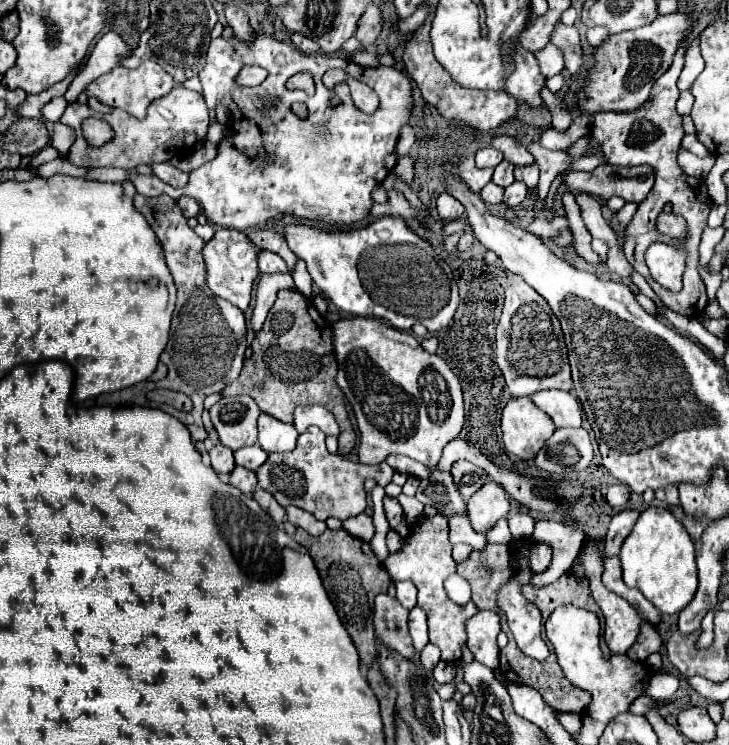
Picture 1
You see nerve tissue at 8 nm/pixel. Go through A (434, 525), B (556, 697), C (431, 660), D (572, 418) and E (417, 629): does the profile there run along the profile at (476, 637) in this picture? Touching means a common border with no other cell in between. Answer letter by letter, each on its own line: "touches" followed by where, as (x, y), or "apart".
A: touches (465, 626)
B: touches (500, 621)
C: apart
D: apart
E: apart

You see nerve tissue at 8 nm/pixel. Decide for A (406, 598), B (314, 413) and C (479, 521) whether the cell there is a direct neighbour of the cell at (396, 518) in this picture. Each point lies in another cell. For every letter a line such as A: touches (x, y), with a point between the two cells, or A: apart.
A: apart
B: apart
C: apart

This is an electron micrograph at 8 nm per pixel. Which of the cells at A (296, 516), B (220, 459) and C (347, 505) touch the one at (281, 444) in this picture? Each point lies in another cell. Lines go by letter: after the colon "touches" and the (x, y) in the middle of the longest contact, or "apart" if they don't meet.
A: apart
B: apart
C: touches (287, 451)

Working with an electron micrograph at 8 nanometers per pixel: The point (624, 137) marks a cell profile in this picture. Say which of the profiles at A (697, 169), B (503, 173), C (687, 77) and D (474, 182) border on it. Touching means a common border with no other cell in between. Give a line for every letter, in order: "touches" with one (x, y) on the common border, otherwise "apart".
A: touches (678, 163)
B: apart
C: touches (681, 70)
D: apart

